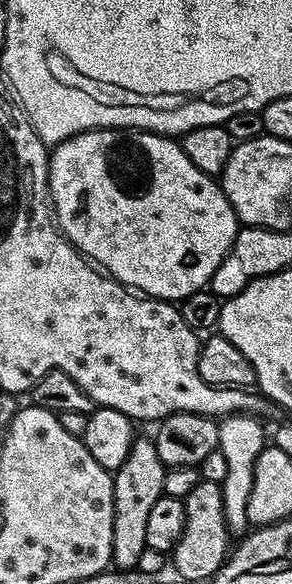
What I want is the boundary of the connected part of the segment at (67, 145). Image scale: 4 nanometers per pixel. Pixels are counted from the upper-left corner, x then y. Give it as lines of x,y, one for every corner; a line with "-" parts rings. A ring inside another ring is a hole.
118,129
85,131
82,135
57,144
50,157
50,198
52,214
62,234
70,240
70,244
74,248
86,256
91,264
97,265
109,278
122,284
123,287
135,293
141,293
143,296
163,301
179,301
178,299
186,299
189,295
197,296
207,286
208,281
213,279
216,269
223,260
221,257
223,247
219,240
219,221
222,221
222,233
228,237
227,239
237,238
240,230
238,215
227,201
221,186
211,176
196,169
196,165
192,165
192,161
188,161
179,142
165,135
152,135
149,131
133,132
132,137

